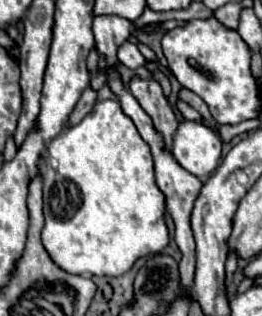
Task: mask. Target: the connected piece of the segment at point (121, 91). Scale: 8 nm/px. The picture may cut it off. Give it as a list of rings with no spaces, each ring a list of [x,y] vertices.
[[[111,68],[109,70],[109,86],[111,90],[115,92],[115,96],[119,98],[121,102],[121,108],[123,112],[135,122],[141,138],[149,144],[151,148],[151,154],[153,154],[153,162],[155,162],[155,180],[157,180],[157,186],[161,188],[161,192],[165,194],[165,202],[167,202],[167,210],[171,212],[173,216],[173,222],[175,222],[175,242],[183,254],[181,262],[179,262],[179,270],[181,270],[181,284],[185,288],[191,288],[193,286],[193,276],[195,276],[195,240],[193,240],[193,232],[191,232],[191,224],[189,224],[189,218],[191,218],[191,210],[193,210],[193,204],[195,204],[195,198],[199,196],[199,190],[201,190],[201,180],[195,178],[193,174],[189,174],[187,170],[183,170],[179,166],[179,162],[173,158],[173,154],[169,152],[169,148],[165,146],[163,142],[163,136],[159,134],[159,130],[153,126],[151,122],[151,116],[139,106],[139,102],[131,96],[131,92],[127,92],[125,84],[121,82],[121,78],[115,74],[115,70]]]

